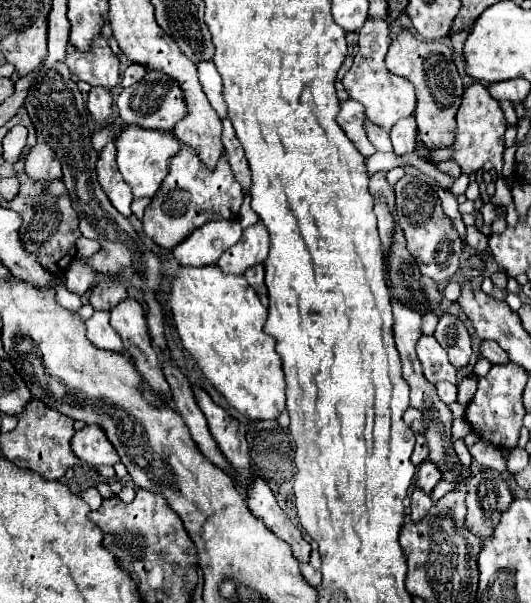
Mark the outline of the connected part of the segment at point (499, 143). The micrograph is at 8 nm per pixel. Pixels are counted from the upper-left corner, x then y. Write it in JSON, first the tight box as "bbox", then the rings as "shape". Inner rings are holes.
{"bbox":[454,82,506,174],"shape":[[[472,82],[464,94],[462,94],[462,104],[458,108],[456,114],[458,120],[458,130],[456,130],[456,140],[454,140],[454,162],[458,162],[458,166],[462,168],[464,174],[474,174],[476,170],[480,170],[484,164],[492,164],[494,170],[500,174],[502,170],[502,152],[504,152],[504,130],[506,130],[506,120],[504,120],[504,112],[498,104],[498,100],[494,100],[486,86],[482,82]]]}

